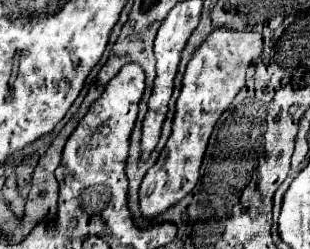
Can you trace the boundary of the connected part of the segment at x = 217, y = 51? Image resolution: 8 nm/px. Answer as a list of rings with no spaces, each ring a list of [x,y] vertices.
[[[220,26],[212,30],[194,50],[182,78],[182,90],[176,100],[176,112],[172,120],[172,134],[166,142],[164,154],[160,156],[158,164],[146,172],[140,184],[138,196],[144,218],[160,216],[164,210],[178,204],[196,186],[200,178],[202,156],[206,152],[214,124],[246,84],[246,70],[256,58],[262,56],[262,48],[262,34]]]

